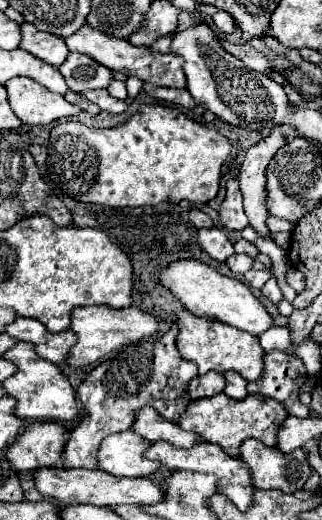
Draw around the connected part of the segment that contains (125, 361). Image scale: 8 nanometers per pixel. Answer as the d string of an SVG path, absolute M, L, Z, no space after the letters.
M179 325L171 329L157 341L143 341L139 345L129 345L119 351L115 357L97 365L77 389L79 399L87 411L87 417L71 431L65 445L65 469L97 467L97 451L101 441L111 433L121 433L131 429L135 423L135 413L143 407L155 407L169 421L177 421L187 409L187 383L197 375L195 363L181 357L177 351L177 333Z

